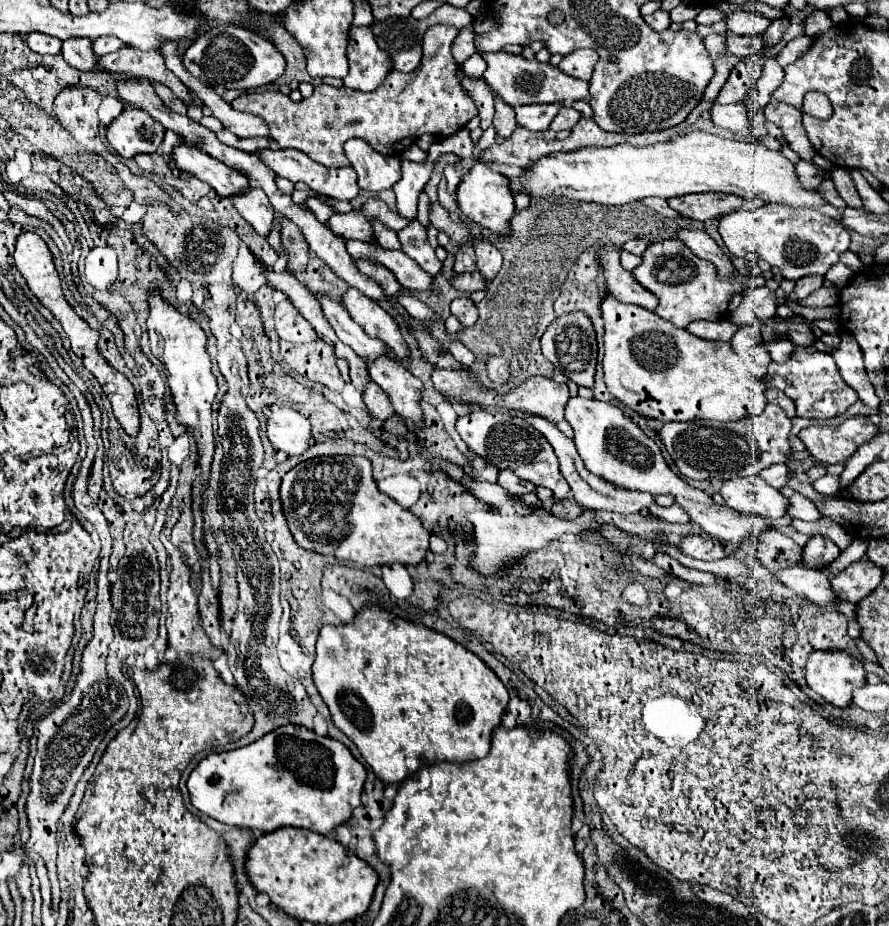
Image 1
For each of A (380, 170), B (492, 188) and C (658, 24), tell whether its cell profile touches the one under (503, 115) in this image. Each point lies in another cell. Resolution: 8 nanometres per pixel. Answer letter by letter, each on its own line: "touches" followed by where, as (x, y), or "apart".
A: apart
B: apart
C: apart

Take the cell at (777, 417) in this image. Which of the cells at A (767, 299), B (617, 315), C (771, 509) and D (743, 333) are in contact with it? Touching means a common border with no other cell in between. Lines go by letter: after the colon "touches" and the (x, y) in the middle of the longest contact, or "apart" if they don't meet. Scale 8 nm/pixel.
A: apart
B: touches (718, 420)
C: touches (736, 477)
D: apart

